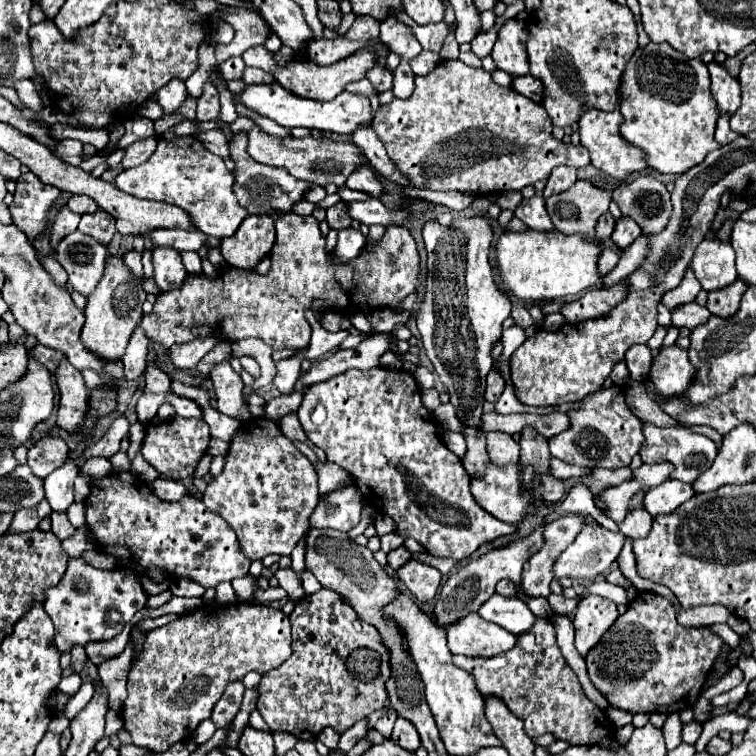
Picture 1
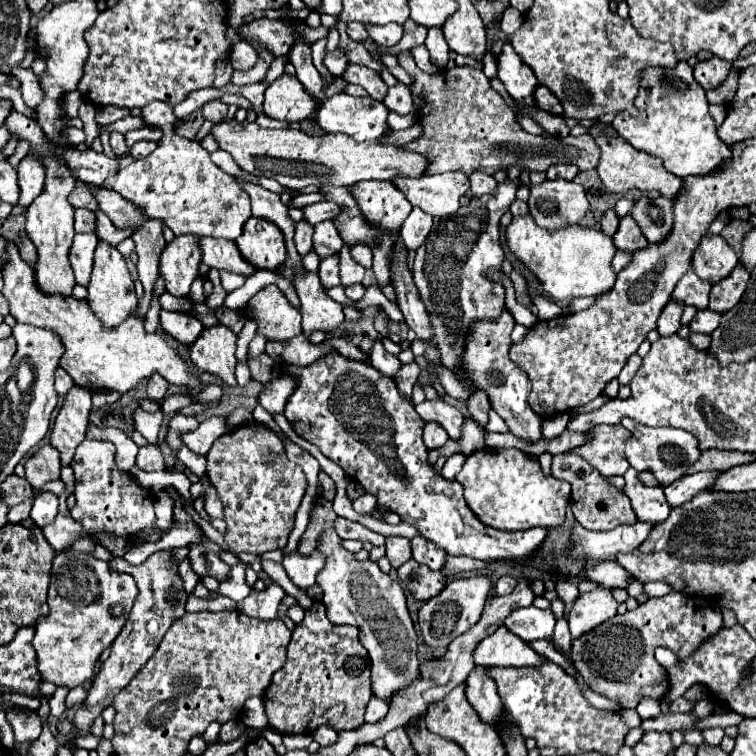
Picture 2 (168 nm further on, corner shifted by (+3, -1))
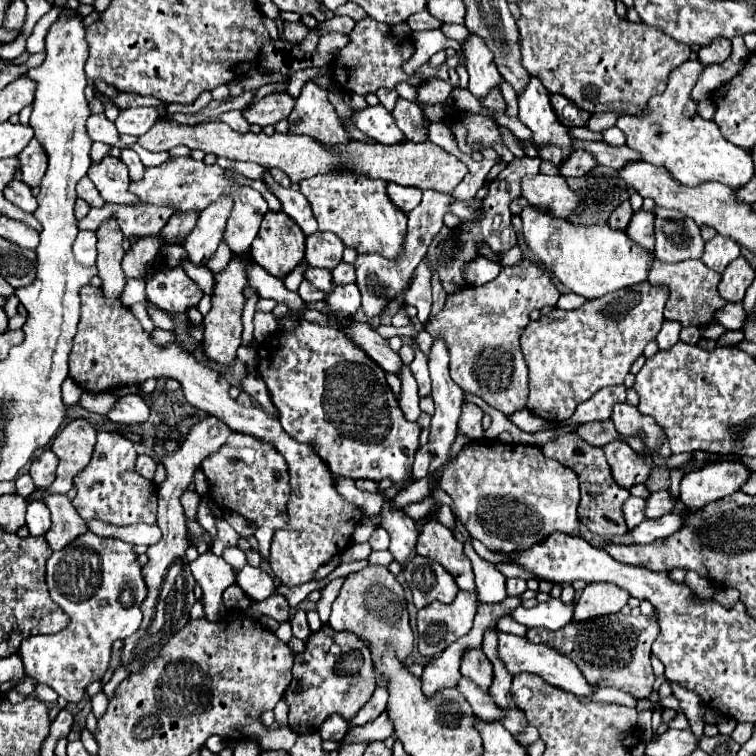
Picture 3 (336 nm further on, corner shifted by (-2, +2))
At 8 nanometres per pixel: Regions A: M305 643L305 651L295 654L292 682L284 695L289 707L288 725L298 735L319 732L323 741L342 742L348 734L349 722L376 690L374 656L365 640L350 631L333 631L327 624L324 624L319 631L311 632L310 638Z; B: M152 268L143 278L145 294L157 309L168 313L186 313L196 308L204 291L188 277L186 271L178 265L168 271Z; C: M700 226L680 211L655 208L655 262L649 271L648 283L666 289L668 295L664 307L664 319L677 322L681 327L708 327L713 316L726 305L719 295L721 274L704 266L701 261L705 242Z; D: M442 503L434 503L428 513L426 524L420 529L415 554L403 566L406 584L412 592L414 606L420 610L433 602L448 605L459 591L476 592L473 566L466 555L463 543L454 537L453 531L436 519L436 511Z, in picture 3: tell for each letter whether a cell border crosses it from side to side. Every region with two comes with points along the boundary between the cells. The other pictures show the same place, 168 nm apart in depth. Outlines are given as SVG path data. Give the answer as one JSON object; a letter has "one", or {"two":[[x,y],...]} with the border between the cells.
{"A":{"two":[[349,721],[341,714],[334,712],[319,725],[319,731]]},"B":"one","C":{"two":[[656,259],[670,263],[687,258],[700,260]]},"D":{"two":[[415,554],[432,558],[438,562],[453,577],[455,584],[460,590]]}}

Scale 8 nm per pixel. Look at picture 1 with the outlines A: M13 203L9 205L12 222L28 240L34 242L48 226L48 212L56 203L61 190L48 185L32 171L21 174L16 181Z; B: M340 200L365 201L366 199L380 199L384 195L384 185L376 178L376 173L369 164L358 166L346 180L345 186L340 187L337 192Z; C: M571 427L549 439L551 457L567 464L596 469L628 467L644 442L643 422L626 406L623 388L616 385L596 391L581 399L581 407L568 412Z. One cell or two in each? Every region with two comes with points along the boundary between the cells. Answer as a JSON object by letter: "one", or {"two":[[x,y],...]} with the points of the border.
{"A":"one","B":{"two":[[344,186],[365,192],[372,197]]},"C":"one"}

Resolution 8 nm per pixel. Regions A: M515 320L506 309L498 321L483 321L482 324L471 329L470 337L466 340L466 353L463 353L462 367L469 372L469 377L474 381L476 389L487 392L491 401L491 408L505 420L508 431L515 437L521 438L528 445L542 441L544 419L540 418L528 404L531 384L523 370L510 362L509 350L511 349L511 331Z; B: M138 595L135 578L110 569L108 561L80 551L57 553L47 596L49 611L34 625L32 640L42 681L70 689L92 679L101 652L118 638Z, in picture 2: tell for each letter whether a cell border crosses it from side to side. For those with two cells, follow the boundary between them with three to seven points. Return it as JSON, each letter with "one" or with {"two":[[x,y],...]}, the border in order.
{"A":"one","B":"one"}

